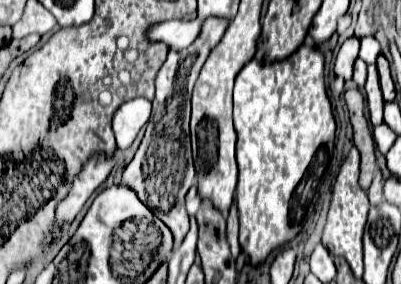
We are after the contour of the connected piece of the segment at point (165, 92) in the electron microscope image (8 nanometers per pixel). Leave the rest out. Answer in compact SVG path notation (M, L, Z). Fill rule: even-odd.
M207 18L201 24L201 32L195 38L191 46L179 52L169 52L165 64L161 66L157 74L157 94L153 100L153 114L147 122L147 130L143 136L143 142L135 154L135 158L129 162L129 166L123 172L123 178L119 184L125 184L131 188L141 202L145 202L151 212L161 218L167 228L175 236L175 246L181 244L185 234L189 232L189 216L185 210L185 194L193 184L195 178L195 166L191 156L191 138L189 138L189 118L191 118L191 92L193 84L199 76L201 66L205 64L209 52L219 44L221 36L227 28L227 18ZM151 146L159 146L159 182L155 186L149 186L149 178L143 170L143 164L149 158Z

